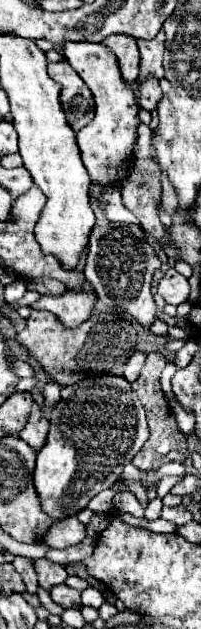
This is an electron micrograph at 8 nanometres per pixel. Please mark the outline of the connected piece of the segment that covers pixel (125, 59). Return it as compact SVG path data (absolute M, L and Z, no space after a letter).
M109 35L103 45L117 57L123 81L133 83L139 75L139 49L137 41L129 35Z

